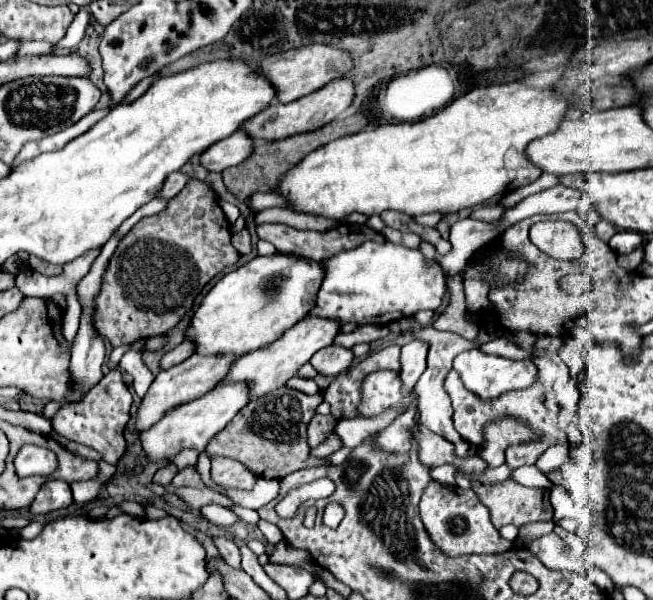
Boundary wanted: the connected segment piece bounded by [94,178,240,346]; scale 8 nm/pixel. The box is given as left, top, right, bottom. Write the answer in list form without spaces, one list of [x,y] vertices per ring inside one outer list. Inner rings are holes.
[[[192,178],[188,184],[172,198],[156,216],[142,218],[122,240],[108,264],[108,274],[104,274],[104,286],[100,298],[96,298],[96,330],[102,338],[106,338],[112,346],[130,344],[144,336],[164,336],[168,334],[184,314],[190,312],[194,298],[202,292],[202,288],[224,268],[234,266],[240,254],[234,250],[230,242],[230,224],[218,206],[216,190],[202,180]]]

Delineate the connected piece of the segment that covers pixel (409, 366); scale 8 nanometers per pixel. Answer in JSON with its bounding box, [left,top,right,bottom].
[402,342,426,388]

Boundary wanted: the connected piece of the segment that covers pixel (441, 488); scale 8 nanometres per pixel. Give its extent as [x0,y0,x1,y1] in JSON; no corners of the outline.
[420,482,512,558]

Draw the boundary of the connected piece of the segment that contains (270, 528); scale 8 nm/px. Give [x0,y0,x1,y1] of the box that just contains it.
[258,520,282,544]

